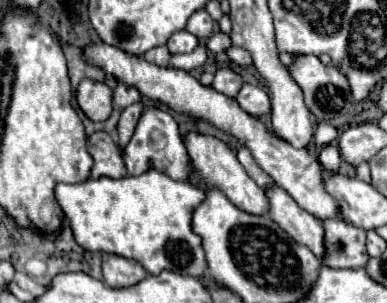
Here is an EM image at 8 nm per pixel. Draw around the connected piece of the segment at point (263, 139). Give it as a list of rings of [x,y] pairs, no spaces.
[[[104,41],[84,45],[82,59],[92,67],[102,69],[106,75],[114,77],[116,81],[136,87],[144,97],[148,97],[152,101],[160,101],[176,113],[204,119],[210,125],[232,135],[234,139],[238,139],[238,143],[242,143],[246,149],[250,149],[258,167],[264,169],[274,179],[276,185],[286,189],[302,209],[316,215],[318,219],[338,217],[336,201],[322,187],[322,167],[320,167],[320,163],[316,163],[318,159],[308,149],[296,149],[296,147],[288,145],[288,141],[284,141],[282,137],[276,137],[272,131],[268,131],[268,127],[260,119],[252,117],[250,113],[244,113],[244,109],[240,109],[240,105],[236,105],[236,99],[218,93],[214,87],[202,85],[188,71],[176,69],[176,67],[152,65],[152,63],[144,61],[142,57],[132,57],[132,53],[124,53],[124,49],[116,49],[114,45],[108,45]]]

